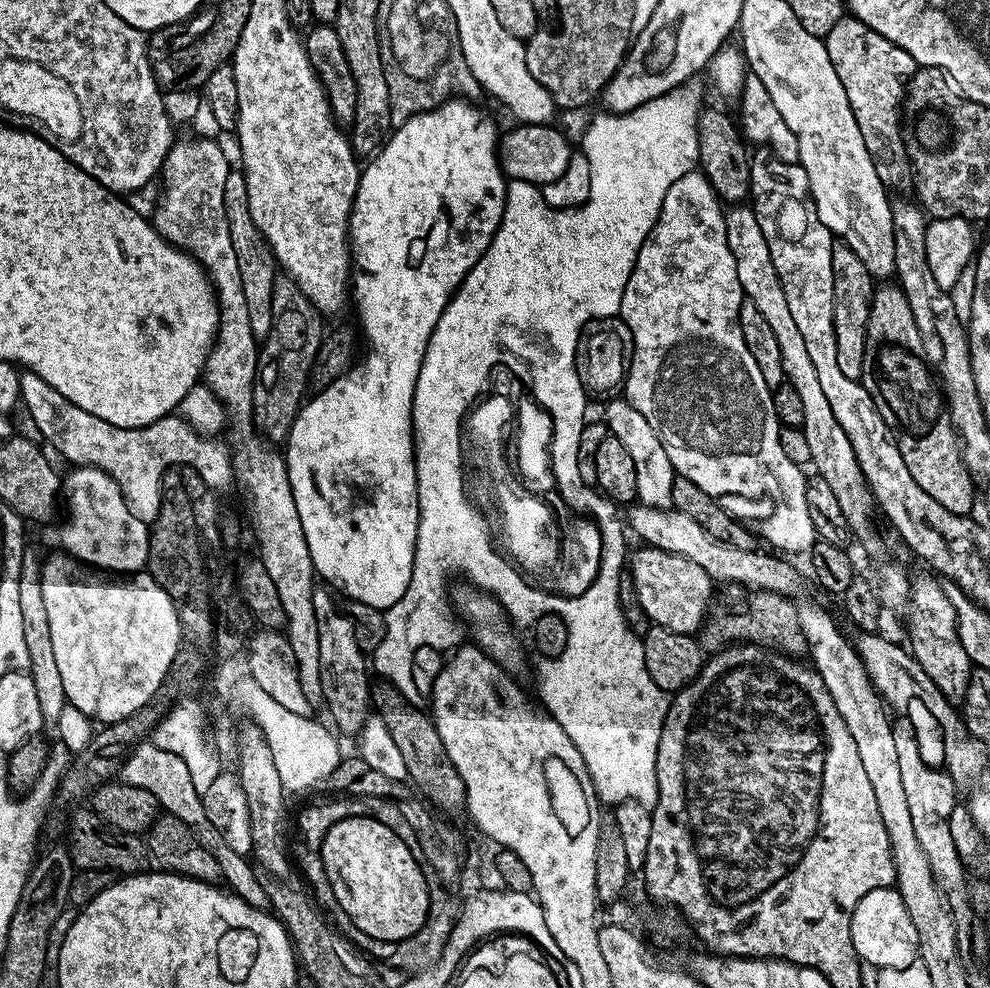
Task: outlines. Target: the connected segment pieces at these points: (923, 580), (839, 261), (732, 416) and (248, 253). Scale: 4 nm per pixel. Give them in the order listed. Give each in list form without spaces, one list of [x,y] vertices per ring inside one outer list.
[[[931,575],[928,576],[920,576],[916,581],[913,579],[910,584],[910,601],[912,600],[912,617],[908,620],[909,626],[912,627],[910,651],[920,663],[921,673],[931,681],[936,691],[949,701],[955,702],[954,700],[959,701],[967,693],[974,665],[966,650],[962,648],[962,642],[956,633],[954,606],[944,596],[941,585],[939,583],[936,585],[937,581]]]
[[[843,242],[832,247],[832,269],[834,270],[835,301],[832,306],[832,321],[836,327],[836,357],[842,374],[851,380],[860,380],[866,355],[868,338],[868,306],[870,303],[870,277],[862,258]]]
[[[693,170],[687,172],[682,178],[678,178],[678,182],[674,182],[674,186],[666,190],[666,198],[662,202],[662,210],[656,225],[652,227],[650,234],[644,240],[644,245],[638,250],[634,270],[622,294],[622,306],[618,309],[619,319],[624,320],[632,332],[630,363],[628,375],[622,385],[623,395],[636,407],[638,414],[642,414],[642,418],[646,418],[646,422],[650,422],[650,426],[654,426],[654,430],[660,435],[660,441],[664,444],[666,454],[670,454],[670,462],[674,466],[677,477],[694,482],[698,490],[706,490],[706,494],[715,497],[720,497],[723,492],[729,495],[734,492],[747,494],[760,492],[760,476],[788,476],[794,464],[790,462],[790,458],[786,458],[786,453],[782,451],[780,445],[782,424],[781,421],[776,421],[776,412],[772,409],[773,393],[769,389],[766,378],[762,378],[762,370],[756,361],[756,352],[748,349],[748,344],[744,341],[744,328],[740,325],[740,307],[745,307],[746,297],[738,282],[734,254],[726,242],[724,213],[720,197],[710,186],[703,172]]]
[[[220,132],[218,143],[220,149],[226,154],[228,163],[226,187],[222,189],[222,198],[226,206],[230,242],[234,246],[234,255],[238,258],[238,278],[242,278],[242,294],[246,297],[250,326],[257,334],[267,334],[272,330],[272,295],[274,282],[278,278],[278,268],[268,245],[264,242],[264,235],[258,230],[257,219],[250,206],[250,194],[244,177],[244,158],[240,153],[240,142],[233,133]]]

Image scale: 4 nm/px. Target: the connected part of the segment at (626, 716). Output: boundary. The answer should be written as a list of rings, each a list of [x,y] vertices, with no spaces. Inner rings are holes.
[[[600,566],[600,574],[592,576],[584,582],[580,582],[578,586],[566,586],[566,612],[561,618],[566,622],[568,627],[568,641],[566,642],[566,650],[562,650],[559,658],[549,659],[547,662],[540,662],[536,668],[536,672],[540,675],[540,692],[544,695],[543,707],[549,716],[553,716],[558,722],[558,726],[562,726],[562,730],[566,730],[566,734],[570,734],[570,742],[574,742],[574,746],[578,746],[578,754],[582,754],[582,762],[586,762],[586,772],[588,777],[592,779],[592,787],[595,788],[596,794],[601,805],[609,804],[615,806],[633,800],[649,810],[656,805],[658,798],[658,774],[656,773],[656,759],[658,758],[658,738],[662,738],[662,726],[664,719],[668,713],[670,703],[669,693],[663,692],[660,687],[652,681],[650,674],[646,670],[646,658],[644,657],[644,641],[637,633],[633,632],[630,627],[629,617],[624,617],[624,608],[620,605],[620,579],[622,573],[617,568],[602,568]]]

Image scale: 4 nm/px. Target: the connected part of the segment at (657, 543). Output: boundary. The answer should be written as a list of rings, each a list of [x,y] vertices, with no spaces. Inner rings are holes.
[[[636,502],[627,509],[627,512],[626,524],[628,520],[633,534],[641,536],[645,545],[661,548],[664,552],[675,556],[690,558],[690,562],[702,566],[702,570],[706,570],[706,574],[714,582],[720,583],[721,580],[721,585],[724,586],[743,586],[762,592],[779,594],[788,592],[787,566],[782,561],[767,556],[763,550],[754,552],[738,550],[738,546],[730,546],[726,542],[714,538],[714,534],[706,534],[706,530],[702,530],[702,526],[698,526],[698,522],[694,522],[694,518],[690,518],[690,514],[679,510],[651,508]]]

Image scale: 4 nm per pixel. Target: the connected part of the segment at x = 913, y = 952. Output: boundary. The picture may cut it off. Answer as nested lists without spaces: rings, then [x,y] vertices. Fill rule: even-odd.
[[[895,887],[870,890],[870,894],[856,903],[850,915],[852,945],[865,965],[873,964],[873,969],[876,970],[905,968],[918,959],[918,930],[914,930],[914,922],[910,922],[910,914],[906,911],[906,902],[902,902]]]

